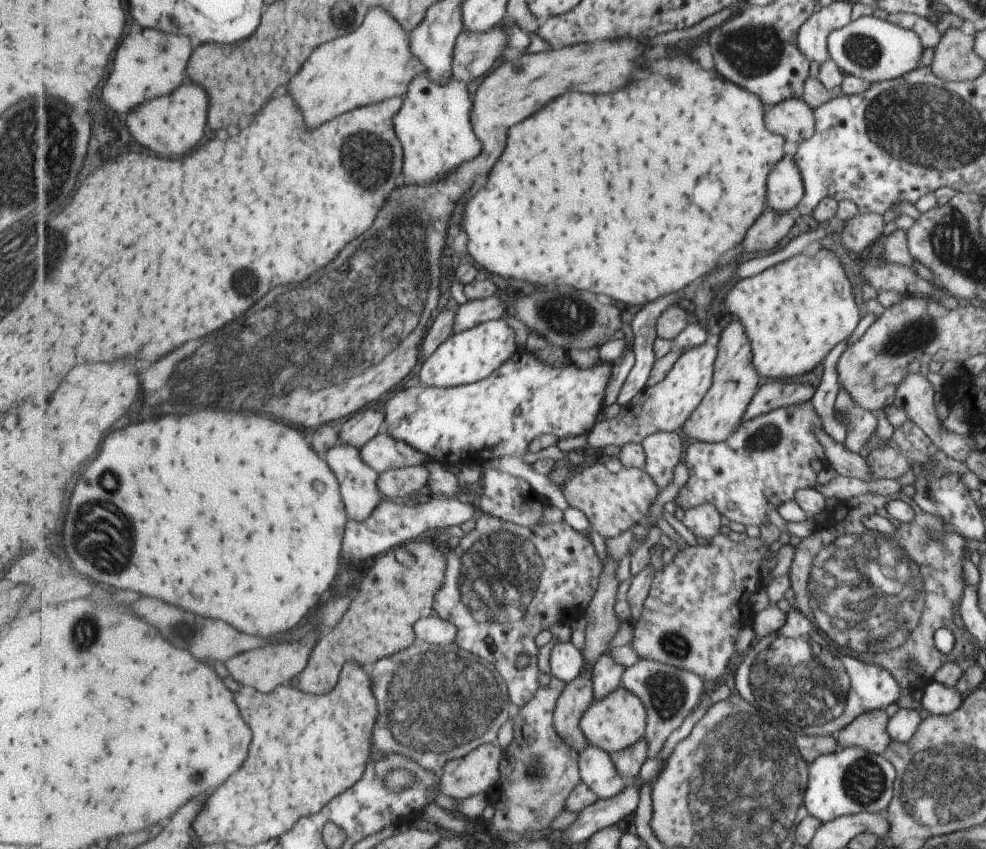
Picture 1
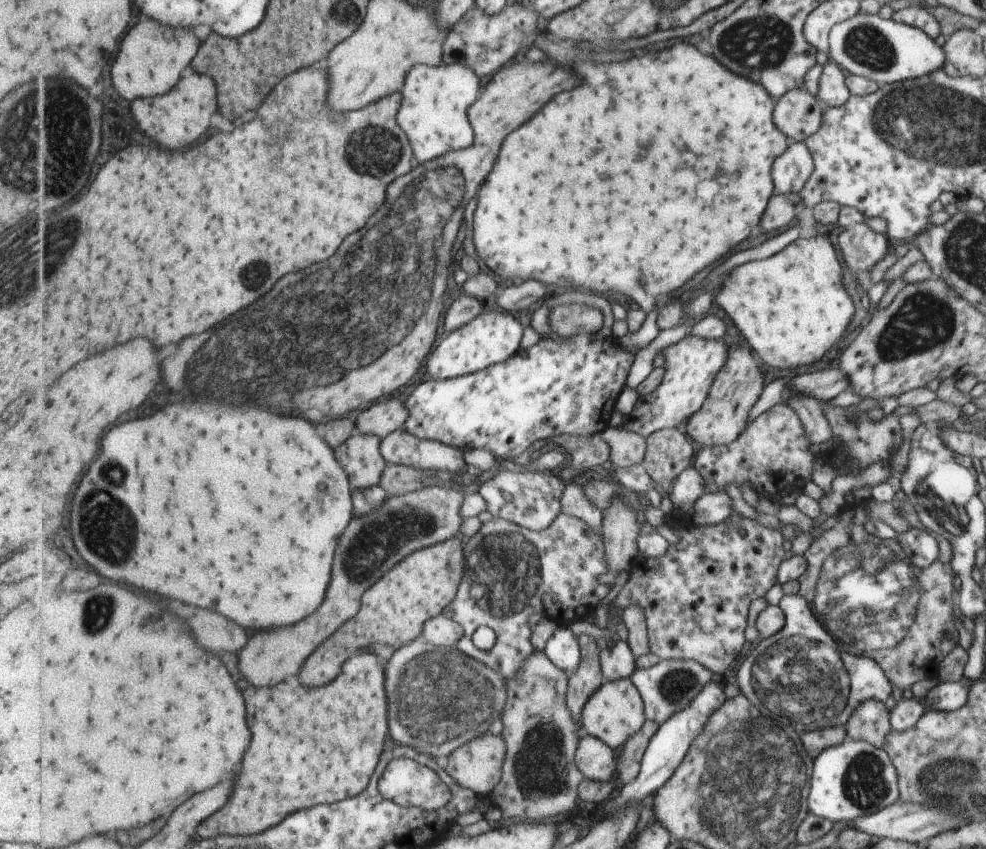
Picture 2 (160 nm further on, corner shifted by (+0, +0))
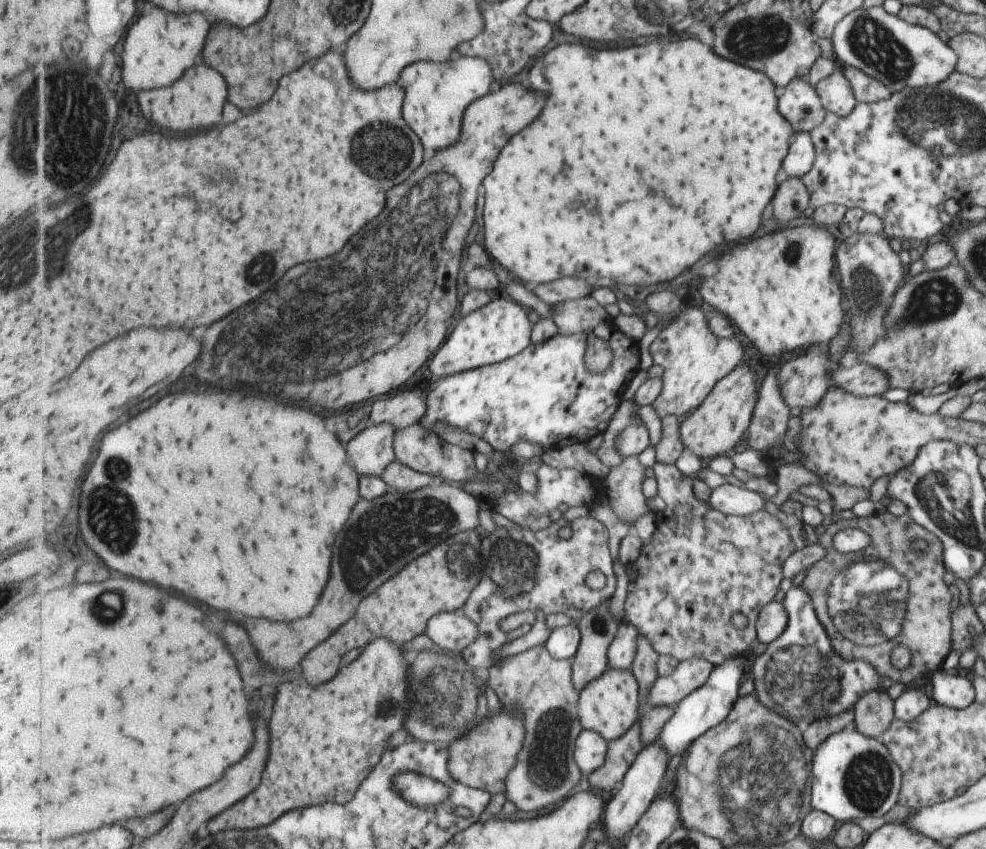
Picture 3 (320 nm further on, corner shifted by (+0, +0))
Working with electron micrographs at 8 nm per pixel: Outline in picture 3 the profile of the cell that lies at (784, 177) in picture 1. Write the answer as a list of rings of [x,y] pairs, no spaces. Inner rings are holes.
[[[797,131],[789,144],[789,154],[783,157],[781,170],[785,177],[803,176],[814,161],[814,148],[807,131]]]

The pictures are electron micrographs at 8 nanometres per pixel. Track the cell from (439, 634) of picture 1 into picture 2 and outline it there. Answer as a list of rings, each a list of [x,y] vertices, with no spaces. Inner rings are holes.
[[[444,612],[430,618],[424,626],[422,635],[429,643],[437,647],[457,646],[458,642],[465,636],[464,626],[457,623]]]

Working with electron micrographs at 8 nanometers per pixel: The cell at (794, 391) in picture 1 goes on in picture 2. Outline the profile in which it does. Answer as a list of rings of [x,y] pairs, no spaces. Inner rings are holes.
[[[839,367],[798,373],[790,378],[788,387],[802,395],[812,396],[820,402],[835,398],[839,392],[851,390],[847,375]]]

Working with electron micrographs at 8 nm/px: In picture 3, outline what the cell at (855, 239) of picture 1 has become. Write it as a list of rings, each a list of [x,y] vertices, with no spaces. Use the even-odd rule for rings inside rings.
[[[855,231],[836,250],[836,265],[850,314],[848,333],[851,342],[848,350],[860,355],[871,349],[887,332],[882,323],[888,313],[893,293],[903,280],[903,266],[884,235],[861,234]]]

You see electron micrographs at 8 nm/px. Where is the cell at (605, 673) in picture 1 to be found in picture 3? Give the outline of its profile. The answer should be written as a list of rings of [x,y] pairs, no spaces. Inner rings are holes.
[[[625,621],[621,624],[608,652],[611,667],[619,670],[633,668],[638,649],[637,640],[640,634],[640,628],[633,626],[633,624]]]

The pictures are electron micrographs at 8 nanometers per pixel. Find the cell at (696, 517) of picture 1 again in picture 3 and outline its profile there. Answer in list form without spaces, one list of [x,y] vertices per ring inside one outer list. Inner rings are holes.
[[[729,482],[711,490],[708,503],[721,514],[748,515],[763,509],[765,497]]]

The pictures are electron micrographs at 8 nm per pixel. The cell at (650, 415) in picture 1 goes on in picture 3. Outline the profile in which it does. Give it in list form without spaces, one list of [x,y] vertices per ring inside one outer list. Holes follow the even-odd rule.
[[[683,306],[670,323],[658,333],[649,352],[653,364],[662,366],[664,387],[652,407],[663,420],[669,415],[687,416],[700,408],[701,403],[720,378],[727,377],[743,358],[743,346],[735,337],[715,336],[708,327],[701,307]]]

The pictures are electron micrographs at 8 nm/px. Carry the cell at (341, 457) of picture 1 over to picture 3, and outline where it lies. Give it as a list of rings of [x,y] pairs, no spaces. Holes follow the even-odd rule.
[[[373,424],[347,443],[350,462],[361,476],[381,477],[385,469],[398,460],[394,449],[396,432],[394,424]]]

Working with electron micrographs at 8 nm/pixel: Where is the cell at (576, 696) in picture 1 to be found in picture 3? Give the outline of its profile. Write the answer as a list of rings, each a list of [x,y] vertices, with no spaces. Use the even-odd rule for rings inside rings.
[[[604,600],[596,609],[590,610],[578,623],[582,632],[580,647],[575,658],[573,658],[573,682],[577,690],[581,692],[587,688],[596,678],[603,677],[611,667],[608,652],[612,642],[615,640],[617,631],[624,620],[619,620],[611,612],[612,600]]]

